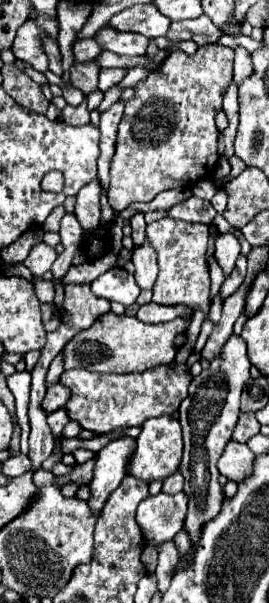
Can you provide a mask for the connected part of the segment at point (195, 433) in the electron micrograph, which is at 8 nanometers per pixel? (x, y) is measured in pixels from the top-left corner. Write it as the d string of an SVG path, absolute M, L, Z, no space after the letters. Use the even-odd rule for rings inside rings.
M231 336L229 342L223 346L221 356L211 362L207 370L191 380L189 396L181 402L179 408L179 422L183 426L183 442L185 452L181 460L181 474L185 478L183 492L189 494L189 510L185 518L185 530L191 536L191 542L199 538L201 526L217 516L223 502L223 492L219 486L219 470L217 460L231 440L233 428L239 418L239 398L243 392L245 382L249 380L251 362L247 358L245 340L241 336Z

